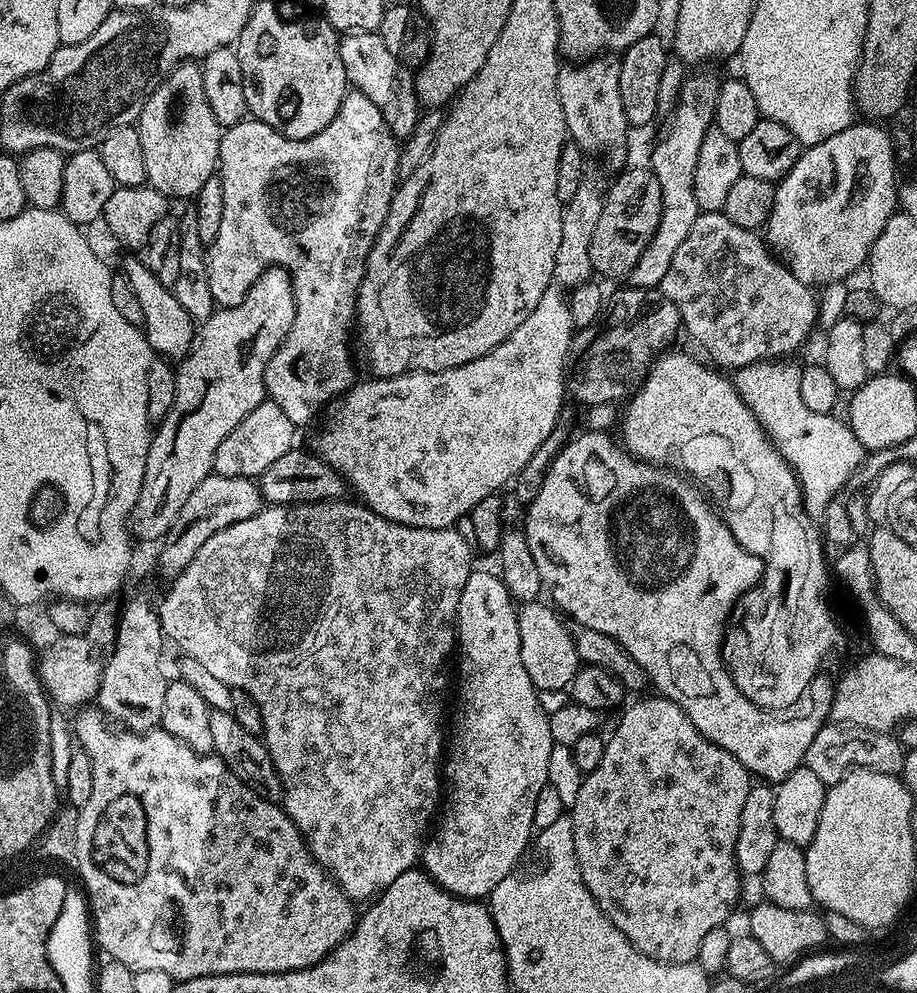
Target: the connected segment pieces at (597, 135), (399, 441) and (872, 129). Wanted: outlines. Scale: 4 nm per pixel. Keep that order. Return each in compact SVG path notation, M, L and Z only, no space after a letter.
M605 54L594 60L561 67L556 85L571 143L577 144L585 154L597 152L600 156L608 156L610 163L623 165L630 125L626 110L622 110L619 59L615 55Z
M585 182L578 190L578 194L574 194L574 198L570 198L570 202L564 205L562 243L558 245L558 258L554 258L554 274L550 286L546 290L546 294L542 294L538 306L534 306L534 310L530 310L526 322L522 322L522 326L518 326L518 330L514 330L514 334L510 334L508 340L503 340L497 348L490 350L484 356L474 358L457 368L441 372L407 372L401 376L361 379L353 384L343 396L339 397L338 403L331 409L331 412L333 411L332 417L325 422L324 429L321 430L314 448L335 472L344 477L347 487L351 491L353 488L361 496L357 497L365 508L376 512L390 522L398 522L415 528L444 529L453 527L458 524L457 521L462 516L467 517L473 506L477 505L482 498L501 491L500 488L506 483L509 485L526 466L526 462L530 462L530 458L534 458L534 450L538 450L538 446L542 446L542 442L546 442L546 438L550 438L552 431L561 423L560 407L563 406L564 400L566 401L568 351L572 349L574 339L574 325L570 318L568 298L571 289L577 288L579 284L589 283L593 279L590 242L594 242L594 230L598 226L598 217L602 214L603 205L604 198L601 189L596 189L592 182Z
M853 122L846 130L842 130L838 134L834 134L830 138L826 138L822 142L805 147L800 153L798 162L794 162L794 166L790 171L781 176L774 188L772 197L772 209L768 215L766 225L766 243L773 253L782 261L784 267L789 268L794 274L794 278L798 278L806 285L817 286L816 284L832 284L835 280L844 280L851 272L856 272L865 267L868 255L872 253L874 242L878 238L878 234L882 234L882 230L886 226L886 222L897 211L898 208L898 179L896 180L896 152L892 149L892 140L883 132L881 125L876 122Z

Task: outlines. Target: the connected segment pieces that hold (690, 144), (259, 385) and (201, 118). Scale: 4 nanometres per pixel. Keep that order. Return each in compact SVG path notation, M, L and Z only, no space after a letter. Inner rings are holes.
M692 70L685 75L684 84L680 88L680 101L676 103L672 115L667 117L664 133L660 141L652 148L650 167L658 178L658 186L662 186L662 218L658 222L658 230L654 230L654 238L650 238L650 246L638 258L634 270L629 272L626 280L634 288L659 288L662 278L666 278L666 270L670 270L670 262L678 251L678 246L690 234L694 226L694 218L701 214L697 199L694 198L694 166L698 164L698 149L702 146L702 138L713 127L716 119L716 103L721 77L715 76L712 70Z
M268 268L250 286L238 306L217 307L209 320L199 325L195 347L176 368L178 394L164 420L155 425L146 454L142 490L130 517L130 531L137 541L163 541L178 510L199 484L213 475L214 454L226 434L265 400L264 379L270 358L282 346L296 317L296 289L285 268Z
M196 62L177 64L163 80L153 87L138 121L142 138L142 155L146 161L147 187L158 190L163 196L184 200L195 198L208 179L217 175L220 163L220 137L222 126L206 102L206 90L202 90L202 67Z

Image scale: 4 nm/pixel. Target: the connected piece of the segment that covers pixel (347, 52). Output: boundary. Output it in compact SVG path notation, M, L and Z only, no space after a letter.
M379 31L341 35L338 47L342 70L346 70L349 85L355 91L366 94L366 98L370 98L370 102L382 110L382 118L386 118L386 126L390 126L397 141L405 141L414 130L422 111L420 99L416 97L413 69L386 50L386 42L382 42Z

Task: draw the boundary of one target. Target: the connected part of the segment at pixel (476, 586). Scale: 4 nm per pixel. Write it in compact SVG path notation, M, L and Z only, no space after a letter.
M473 570L470 578L466 578L456 611L460 697L456 700L456 721L450 724L450 743L442 764L446 803L435 829L436 840L429 839L422 853L423 871L435 884L463 900L483 901L491 897L494 886L517 871L516 862L530 848L534 836L534 801L543 788L549 787L547 770L552 735L548 715L536 697L534 682L530 682L530 674L526 674L526 666L522 666L517 611L512 595L495 571Z

